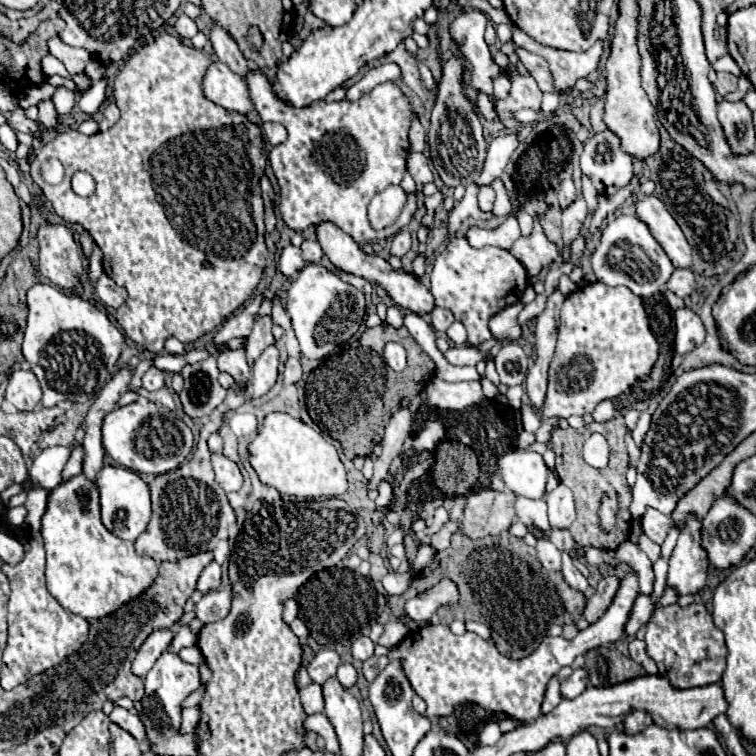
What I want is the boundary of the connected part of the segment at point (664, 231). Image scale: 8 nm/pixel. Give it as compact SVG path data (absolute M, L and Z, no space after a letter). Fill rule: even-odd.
M644 196L636 202L636 212L650 226L650 232L662 244L674 268L690 268L692 266L690 244L686 242L680 226L666 210L666 206L656 196Z

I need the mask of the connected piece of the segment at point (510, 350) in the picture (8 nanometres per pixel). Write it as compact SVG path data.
M506 344L500 348L500 352L494 356L496 372L500 374L500 382L506 386L516 386L526 380L528 370L528 356L518 344Z

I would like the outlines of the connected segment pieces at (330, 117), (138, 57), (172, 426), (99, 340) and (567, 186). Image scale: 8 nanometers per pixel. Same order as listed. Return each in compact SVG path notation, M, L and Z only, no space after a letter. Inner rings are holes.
M248 72L246 84L262 122L286 126L288 140L270 150L270 164L278 178L280 210L288 227L302 231L320 222L334 222L362 248L366 244L394 236L412 220L417 197L408 195L400 218L380 232L370 222L366 208L374 194L392 184L400 184L406 172L408 130L414 108L396 82L384 82L356 102L314 102L306 108L292 108L272 94L270 78L262 72Z
M162 34L162 36L154 38L152 44L146 44L140 50L136 50L114 78L112 98L114 98L116 106L120 108L120 120L108 132L98 132L94 136L82 136L76 130L58 134L32 158L32 164L30 164L32 166L30 174L32 174L34 182L42 188L46 200L52 202L56 214L62 216L66 222L82 224L84 230L88 230L92 234L94 242L102 248L104 272L114 282L118 282L120 286L124 286L128 290L128 300L122 308L116 310L116 320L124 328L128 338L132 338L136 344L144 346L152 354L160 354L164 350L166 338L170 338L170 336L176 336L182 344L190 344L190 342L196 342L202 334L212 332L216 326L220 326L228 316L232 316L252 296L254 288L258 286L258 282L262 278L266 258L268 258L268 250L266 250L266 242L264 242L264 206L262 206L262 196L260 196L260 178L262 178L264 166L266 166L264 138L262 138L260 128L256 124L252 124L246 116L242 116L238 112L228 112L222 106L212 104L202 94L200 80L202 80L202 74L206 72L206 66L210 66L210 60L208 60L208 56L204 56L202 50L184 46L182 42L178 42L178 38L174 38L170 34ZM48 158L58 158L66 172L64 180L56 186L40 180L40 164ZM78 170L90 172L96 180L96 192L88 198L74 194L74 190L70 188L70 178Z
M146 398L122 408L114 408L110 414L106 414L102 424L102 440L108 456L140 474L170 472L178 468L180 462L192 452L192 430L172 412Z
M34 284L28 290L28 326L22 354L42 386L42 406L52 408L62 400L88 402L112 378L122 352L124 336L104 312L76 294L66 294L50 284Z
M564 180L564 182L560 184L560 192L558 192L560 208L568 208L574 200L576 200L576 188L574 188L574 182L572 182L572 180Z

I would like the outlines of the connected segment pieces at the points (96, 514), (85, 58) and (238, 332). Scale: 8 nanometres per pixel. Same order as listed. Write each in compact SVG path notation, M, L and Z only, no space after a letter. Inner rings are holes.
M78 474L72 480L60 484L58 488L50 490L48 508L46 508L46 514L42 516L42 536L46 546L46 558L48 558L48 564L46 564L48 592L58 600L58 604L64 610L78 614L86 620L98 620L112 614L120 606L144 594L158 576L158 564L152 558L138 556L134 552L132 542L126 542L114 536L102 526L96 482L90 482L84 474Z
M58 36L48 42L48 48L50 48L50 54L56 56L72 76L82 74L82 72L84 72L84 66L86 66L86 64L90 62L90 58L92 58L92 54L90 54L88 50L72 48L72 46L64 44Z
M254 296L250 302L244 304L242 312L238 312L236 318L228 318L228 320L224 322L222 330L216 332L216 336L212 338L212 344L214 344L214 346L222 346L224 342L228 342L228 340L234 338L234 336L250 336L252 324L254 324L252 316L258 312L258 308L260 308L260 304L262 304L262 298L264 298L264 296Z

